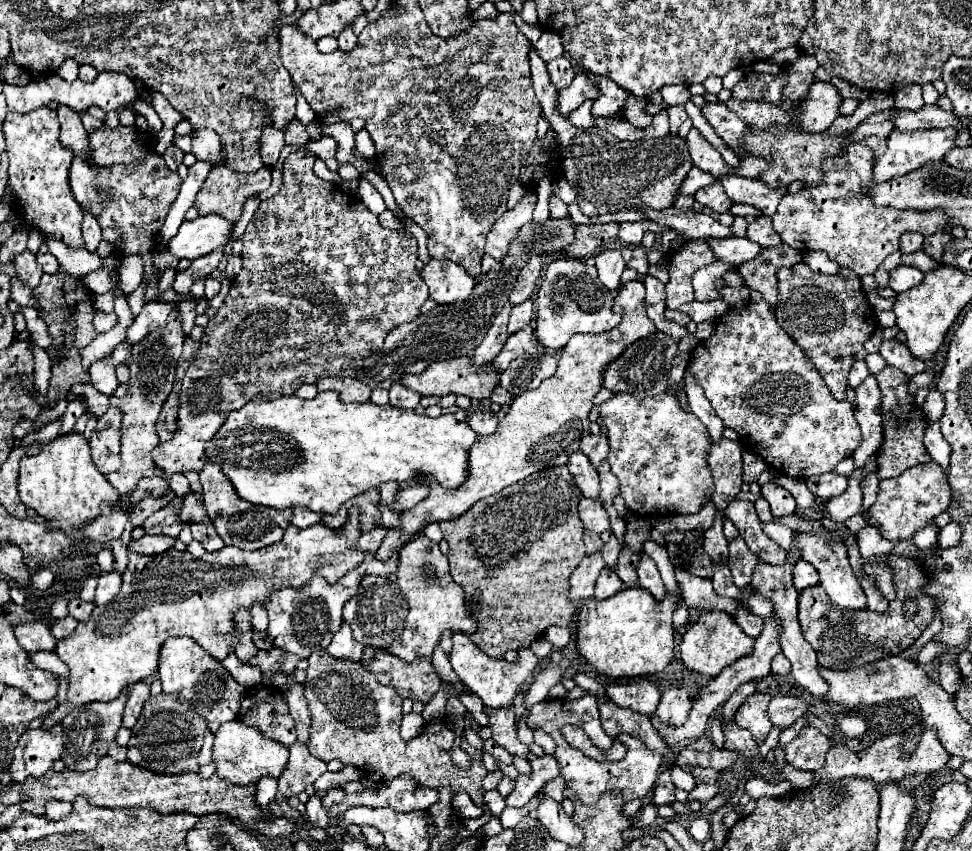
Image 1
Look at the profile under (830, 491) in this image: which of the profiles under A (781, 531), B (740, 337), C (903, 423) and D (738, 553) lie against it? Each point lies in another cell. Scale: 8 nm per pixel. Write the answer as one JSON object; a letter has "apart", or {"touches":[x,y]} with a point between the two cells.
{"A":"apart","B":{"touches":[819,474]},"C":"apart","D":"apart"}

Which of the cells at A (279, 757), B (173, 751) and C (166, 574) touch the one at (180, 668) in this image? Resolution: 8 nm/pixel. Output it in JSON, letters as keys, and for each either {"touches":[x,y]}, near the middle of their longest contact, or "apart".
{"A":{"touches":[221,725]},"B":{"touches":[192,706]},"C":{"touches":[195,641]}}

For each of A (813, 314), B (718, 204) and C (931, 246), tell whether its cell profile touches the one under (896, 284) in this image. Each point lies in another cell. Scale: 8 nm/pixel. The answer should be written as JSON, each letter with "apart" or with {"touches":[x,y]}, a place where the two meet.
{"A":"apart","B":"apart","C":"apart"}

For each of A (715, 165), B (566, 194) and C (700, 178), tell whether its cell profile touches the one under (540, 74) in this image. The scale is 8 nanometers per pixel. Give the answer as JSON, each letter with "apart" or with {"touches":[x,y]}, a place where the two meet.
{"A":{"touches":[688,153]},"B":{"touches":[571,186]},"C":{"touches":[683,180]}}

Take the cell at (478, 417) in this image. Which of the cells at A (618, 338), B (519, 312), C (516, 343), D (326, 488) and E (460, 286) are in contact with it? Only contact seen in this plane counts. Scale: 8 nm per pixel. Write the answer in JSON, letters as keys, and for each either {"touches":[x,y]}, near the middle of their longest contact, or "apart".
{"A":{"touches":[490,433]},"B":"apart","C":"apart","D":{"touches":[472,428]},"E":"apart"}

